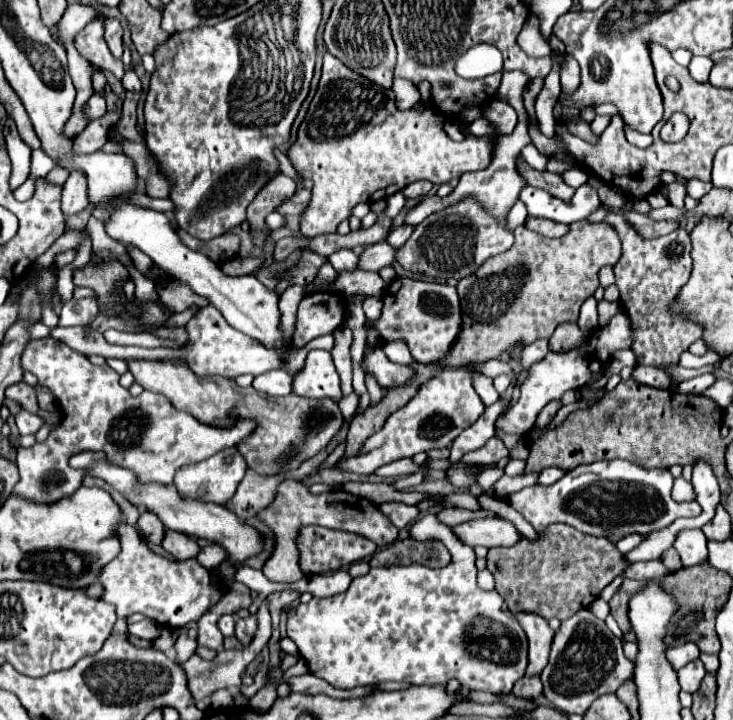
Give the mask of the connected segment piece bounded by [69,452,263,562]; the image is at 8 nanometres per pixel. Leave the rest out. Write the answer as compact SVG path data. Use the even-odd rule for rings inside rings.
M79 452L77 456L71 456L69 460L71 468L77 470L85 470L89 476L105 480L111 488L115 488L129 504L151 512L155 516L159 516L159 520L177 532L183 532L187 536L195 536L195 538L205 538L211 540L219 546L223 546L229 552L231 562L243 562L245 558L257 554L263 550L263 540L261 534L243 524L243 520L239 516L235 516L229 508L221 506L221 504L211 504L211 502L203 502L203 500L191 500L187 496L179 496L179 490L175 488L175 484L159 484L159 482L141 482L139 478L135 478L135 472L131 472L129 468L119 468L115 464L111 464L103 454L99 452Z

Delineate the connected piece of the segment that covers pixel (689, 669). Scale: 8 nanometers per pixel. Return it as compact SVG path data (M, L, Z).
M693 660L691 664L683 666L683 668L679 670L679 684L681 684L681 690L693 694L693 692L699 688L703 676L705 676L705 666L703 666L701 660Z

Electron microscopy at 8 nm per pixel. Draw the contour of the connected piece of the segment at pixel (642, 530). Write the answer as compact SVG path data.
M611 460L601 474L581 474L577 478L565 474L553 486L535 484L523 488L511 494L509 502L537 532L561 522L583 534L593 534L595 528L617 528L621 534L651 534L667 528L677 518L691 518L701 512L697 502L675 502L671 488L673 476L669 470L647 470L629 460Z

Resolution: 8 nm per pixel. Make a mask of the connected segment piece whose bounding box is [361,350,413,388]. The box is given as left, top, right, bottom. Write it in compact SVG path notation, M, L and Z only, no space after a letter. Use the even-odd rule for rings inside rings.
M375 350L371 352L363 362L361 362L363 370L373 374L379 382L381 388L393 388L393 386L399 386L403 382L409 380L409 374L411 368L403 366L403 364L393 364L387 360L387 356L383 354L383 350Z

